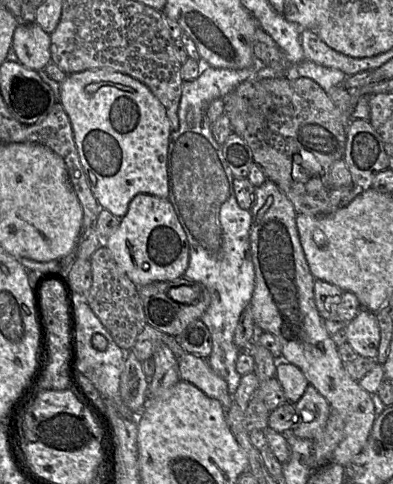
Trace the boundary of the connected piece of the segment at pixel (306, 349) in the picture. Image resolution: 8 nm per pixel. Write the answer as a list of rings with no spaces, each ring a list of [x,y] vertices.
[[[267,179],[255,188],[254,201],[250,209],[252,225],[250,244],[252,261],[255,268],[255,290],[250,302],[252,315],[258,328],[275,335],[282,346],[282,356],[296,365],[304,374],[309,384],[328,401],[332,410],[337,411],[345,423],[344,438],[333,452],[332,461],[345,467],[366,446],[374,421],[375,407],[371,397],[358,381],[352,379],[341,360],[338,346],[332,340],[319,315],[314,298],[315,278],[311,274],[300,243],[296,226],[297,213],[287,196],[278,185]]]

